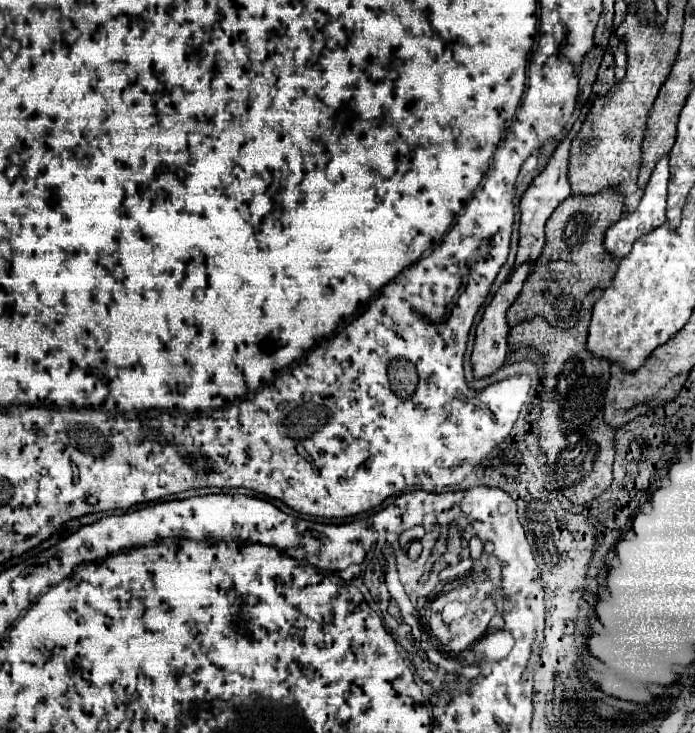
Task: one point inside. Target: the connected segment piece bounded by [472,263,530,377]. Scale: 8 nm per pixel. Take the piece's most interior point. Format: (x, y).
(490, 349)

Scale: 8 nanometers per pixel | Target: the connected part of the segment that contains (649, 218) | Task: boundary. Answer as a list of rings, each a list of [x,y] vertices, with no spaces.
[[[664,155],[664,157],[658,161],[658,165],[656,165],[656,169],[654,169],[654,173],[652,173],[652,177],[650,177],[650,181],[648,181],[648,185],[646,185],[646,189],[644,189],[644,197],[642,197],[640,205],[636,207],[636,211],[624,213],[624,215],[606,231],[604,245],[606,245],[606,251],[608,251],[612,257],[624,257],[624,255],[628,255],[630,249],[632,249],[632,243],[634,243],[640,235],[650,233],[654,227],[660,227],[660,225],[666,221],[666,185],[668,185],[668,179],[670,179],[670,165],[668,165],[668,155]]]

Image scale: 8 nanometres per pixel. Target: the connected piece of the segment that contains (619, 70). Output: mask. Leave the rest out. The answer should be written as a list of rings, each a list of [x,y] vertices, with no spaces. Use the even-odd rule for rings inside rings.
[[[624,45],[618,47],[614,59],[616,59],[616,83],[620,83],[620,79],[624,77],[624,71],[626,71],[626,49],[624,49]]]

